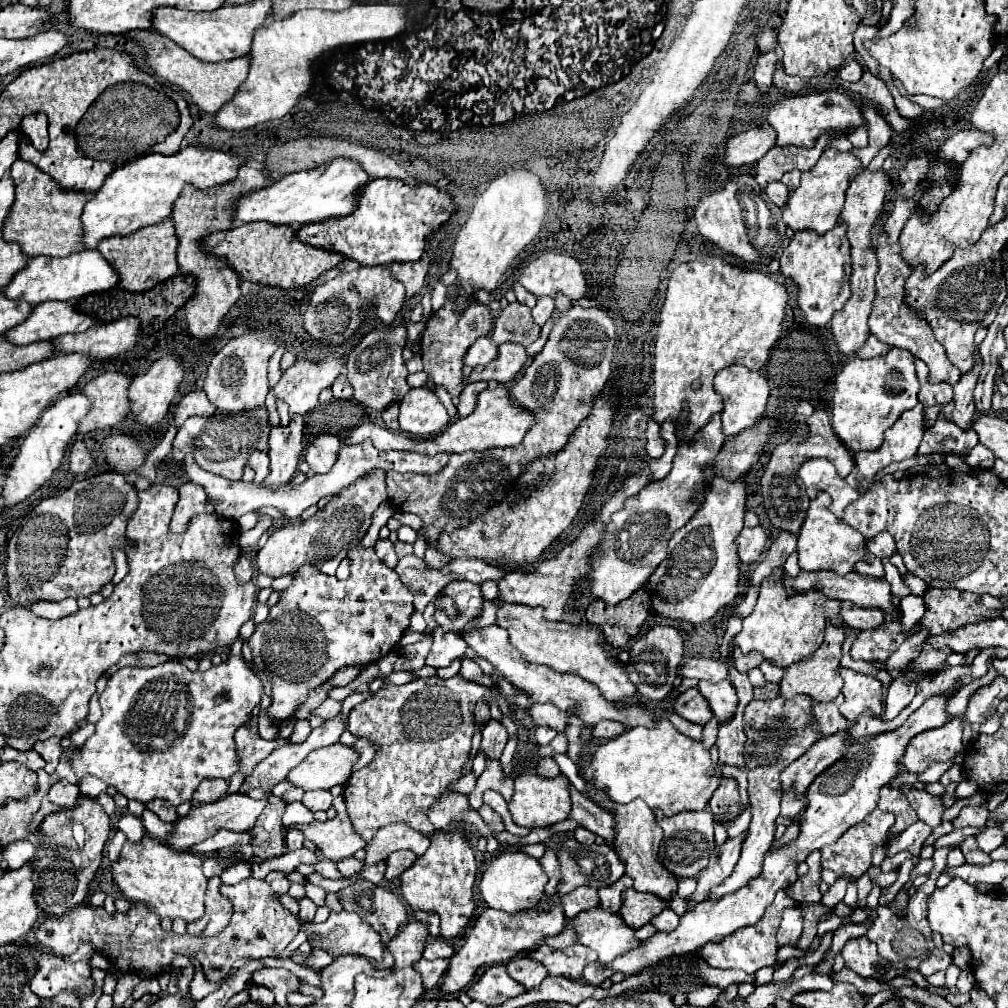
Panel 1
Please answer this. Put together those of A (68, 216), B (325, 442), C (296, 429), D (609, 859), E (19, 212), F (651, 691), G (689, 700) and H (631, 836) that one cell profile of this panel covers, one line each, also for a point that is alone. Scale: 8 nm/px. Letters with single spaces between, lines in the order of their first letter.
A E
B
C
D
F
G
H

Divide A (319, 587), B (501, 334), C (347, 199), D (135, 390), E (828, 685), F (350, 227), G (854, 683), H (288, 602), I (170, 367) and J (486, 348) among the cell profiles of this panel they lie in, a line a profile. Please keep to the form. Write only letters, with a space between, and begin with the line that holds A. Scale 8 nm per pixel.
A H
B
C
D I
E
F
G
J

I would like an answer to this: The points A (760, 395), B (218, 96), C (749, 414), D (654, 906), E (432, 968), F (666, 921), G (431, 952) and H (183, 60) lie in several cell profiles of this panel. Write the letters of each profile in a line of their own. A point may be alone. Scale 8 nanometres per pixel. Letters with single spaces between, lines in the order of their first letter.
A C
B H
D
E
F
G

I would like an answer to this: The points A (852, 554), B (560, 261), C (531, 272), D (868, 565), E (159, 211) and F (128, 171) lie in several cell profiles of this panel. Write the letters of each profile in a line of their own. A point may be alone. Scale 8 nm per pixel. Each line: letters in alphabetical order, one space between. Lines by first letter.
A
B C
D
E F

